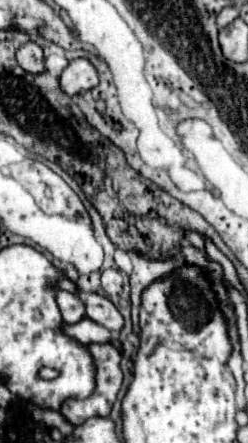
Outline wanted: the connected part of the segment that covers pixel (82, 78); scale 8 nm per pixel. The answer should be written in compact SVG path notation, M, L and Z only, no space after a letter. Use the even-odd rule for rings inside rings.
M72 59L60 75L60 87L70 97L96 85L98 85L98 73L88 59Z

